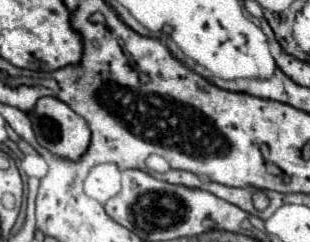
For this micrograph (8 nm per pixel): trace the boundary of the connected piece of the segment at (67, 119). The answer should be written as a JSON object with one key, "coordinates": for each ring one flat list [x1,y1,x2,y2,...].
{"coordinates":[[45,96,45,98,39,98,35,110,29,114,31,118,31,124,33,124,33,130,35,130,35,136,37,136,37,142,47,148,49,152,53,152,55,156,61,156,65,160,81,160,81,156,87,152,89,148,89,140,91,140,91,132,89,132,89,124,79,116,75,114,65,102,57,100,57,98,51,98,51,96]]}

